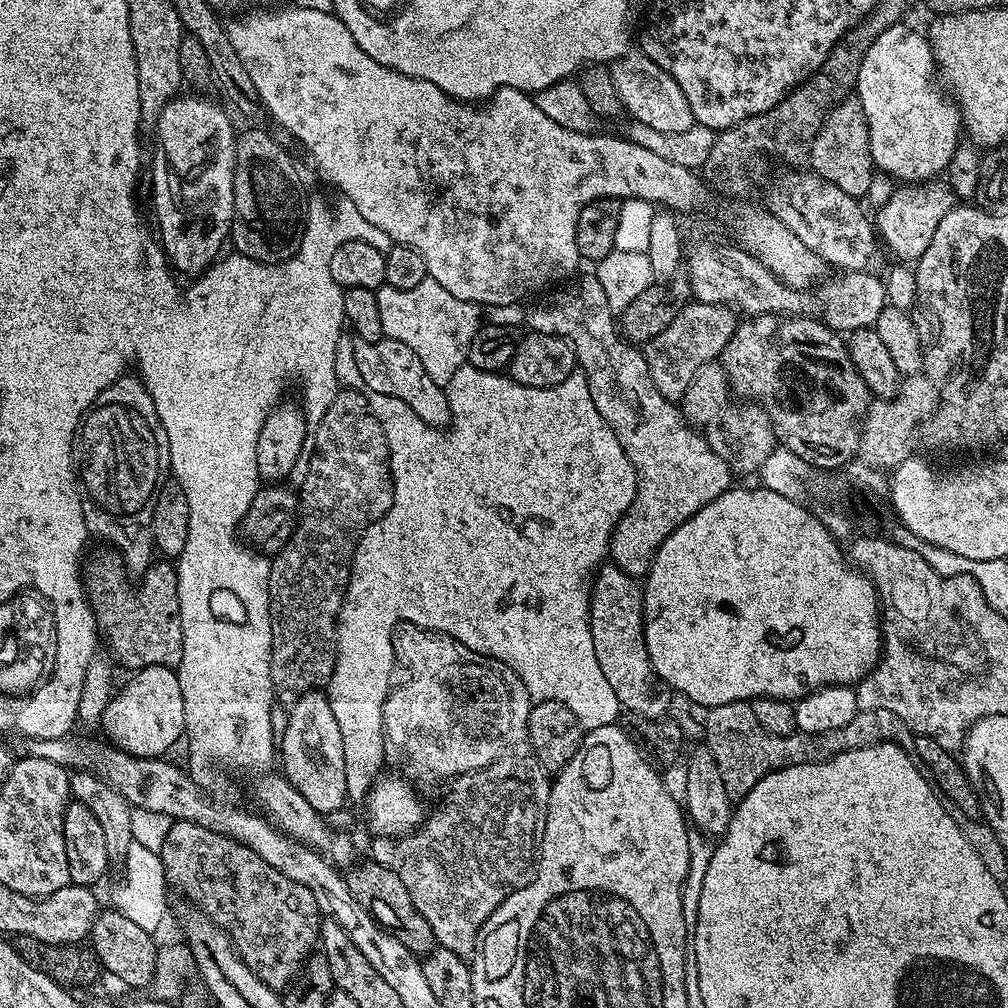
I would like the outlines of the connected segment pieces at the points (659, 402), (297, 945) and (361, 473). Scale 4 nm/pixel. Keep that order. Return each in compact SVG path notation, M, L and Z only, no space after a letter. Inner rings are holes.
M596 392L592 395L594 406L602 418L614 430L622 450L630 458L636 471L636 497L626 514L614 526L608 543L608 556L611 563L617 564L626 574L637 578L647 577L652 570L656 552L702 506L714 502L734 484L734 473L718 458L709 442L694 426L684 432L688 421L681 409L660 392L638 392L644 408L656 408L656 424L660 424L660 408L664 408L664 432L660 428L648 428L644 436L644 408L634 412L626 422L611 422L626 416L626 392ZM650 398L650 400L648 400Z
M174 820L159 852L165 878L173 889L175 887L189 901L191 907L198 908L218 927L224 929L236 946L240 957L250 966L250 970L266 986L283 990L304 967L304 961L312 955L320 939L322 913L314 894L306 890L294 878L286 878L270 862L264 862L250 846L238 842L221 832L198 826L193 820Z
M342 388L337 391L334 402L327 405L316 430L314 448L310 452L310 468L304 471L302 490L299 489L301 516L296 524L294 534L290 536L289 542L282 548L278 555L271 559L270 582L268 583L268 609L270 610L271 620L271 682L273 691L277 699L291 704L304 693L323 689L333 676L334 666L337 656L337 622L340 617L340 610L344 604L345 594L348 592L349 579L352 576L352 564L357 544L361 540L362 534L375 521L380 521L390 507L393 506L394 488L392 466L389 462L389 444L386 442L385 432L382 430L381 423L377 416L372 413L369 406L369 395L358 388Z

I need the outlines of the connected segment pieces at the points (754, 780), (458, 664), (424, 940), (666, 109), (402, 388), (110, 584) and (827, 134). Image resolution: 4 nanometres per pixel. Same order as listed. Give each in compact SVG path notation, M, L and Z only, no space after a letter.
M742 700L708 709L703 739L714 754L714 762L718 762L722 786L726 786L728 799L733 802L740 801L746 793L754 790L754 786L758 786L758 782L771 772L799 764L821 764L834 753L858 750L881 742L904 746L914 735L906 722L890 710L860 710L850 718L850 722L846 722L846 726L842 726L842 730L826 734L806 734L798 730L789 736L775 736L756 728L757 722L751 703Z
M401 623L392 637L392 645L396 651L397 661L403 667L405 664L408 667L409 674L412 675L401 688L396 686L389 691L388 701L384 704L384 755L389 761L397 760L401 764L398 772L403 779L415 782L417 785L436 784L439 780L448 782L455 776L477 771L480 768L488 768L509 745L512 745L512 740L516 740L516 736L520 736L520 728L524 728L524 699L529 695L522 678L518 678L518 674L514 670L510 670L510 666L494 659L493 656L483 656L474 650L470 650L452 636L445 636L442 632L429 632L428 629L419 628L413 624Z
M371 858L365 859L365 864L358 864L351 869L353 872L347 873L346 876L348 889L352 891L354 898L365 901L373 918L383 928L388 929L394 938L398 938L398 942L402 942L406 950L416 953L421 958L427 957L432 949L437 947L436 938L430 923L426 922L426 918L415 908L405 883L394 870L376 864Z
M639 50L629 51L628 55L611 65L610 71L623 111L630 114L632 120L663 132L690 130L694 121L686 94L682 94L678 82L674 82L674 78L670 78L670 74L666 74L666 70L662 70L662 66L654 63L649 56Z
M353 339L354 362L360 375L359 383L369 393L377 392L390 398L398 398L406 402L414 414L424 424L441 430L447 429L452 423L452 402L449 393L436 381L426 374L418 354L406 346L406 342L383 339L378 342L366 342L365 340Z
M104 550L108 552L96 552L87 557L86 563L82 568L82 575L84 578L84 590L88 593L88 601L92 607L92 613L96 615L96 627L99 635L108 643L107 651L110 653L111 659L115 661L117 665L125 664L126 667L132 668L131 670L139 670L142 668L149 668L150 666L166 666L170 669L175 669L180 663L182 658L182 618L180 617L180 603L178 602L178 574L176 573L175 567L168 562L156 562L153 563L152 567L147 572L143 573L142 579L144 580L140 584L140 589L135 592L134 589L128 585L128 579L130 579L129 573L126 571L124 562L120 558L119 552L115 550Z
M846 99L828 111L824 125L818 130L812 143L810 168L820 179L838 186L838 190L851 196L864 198L871 190L874 165L870 158L866 118L860 109L859 100Z

